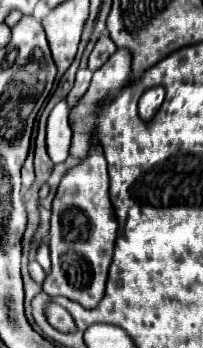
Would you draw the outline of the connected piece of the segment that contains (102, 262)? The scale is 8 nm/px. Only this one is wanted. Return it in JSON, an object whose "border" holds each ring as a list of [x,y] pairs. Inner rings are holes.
{"border":[[[93,142],[89,158],[71,168],[57,190],[51,216],[51,272],[43,282],[49,296],[65,296],[83,308],[95,308],[103,294],[117,238],[117,216],[109,198],[109,174],[101,148]]]}

